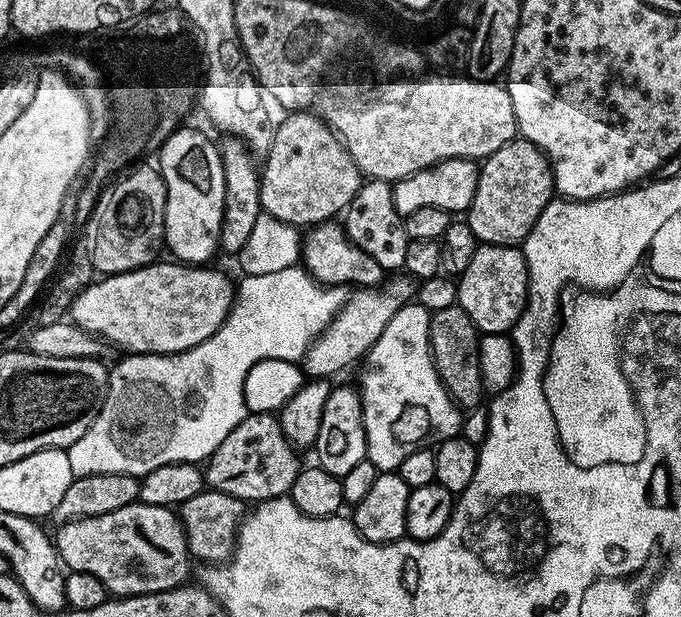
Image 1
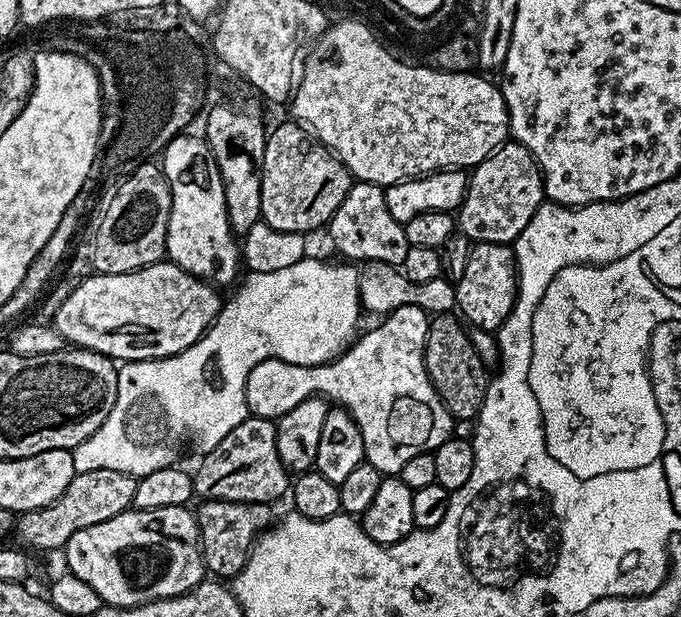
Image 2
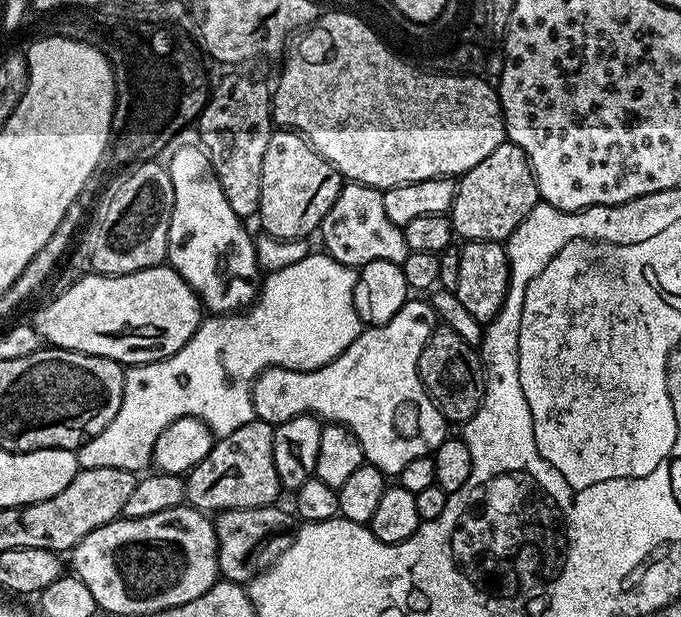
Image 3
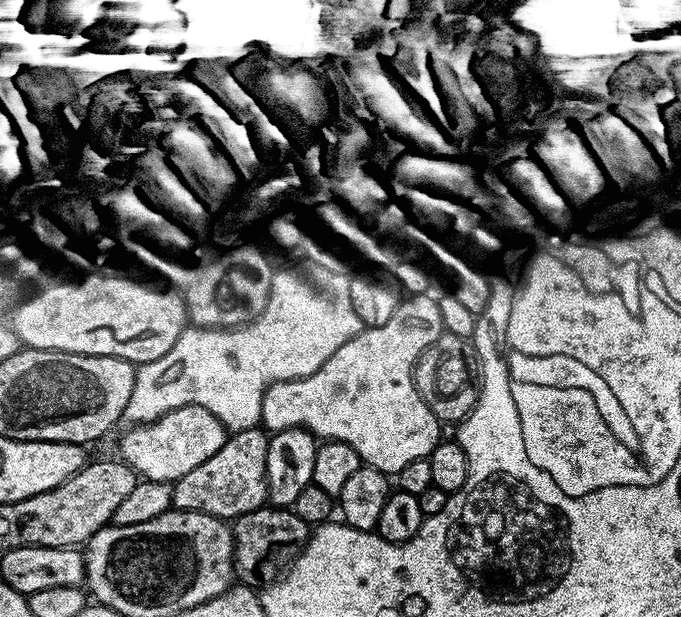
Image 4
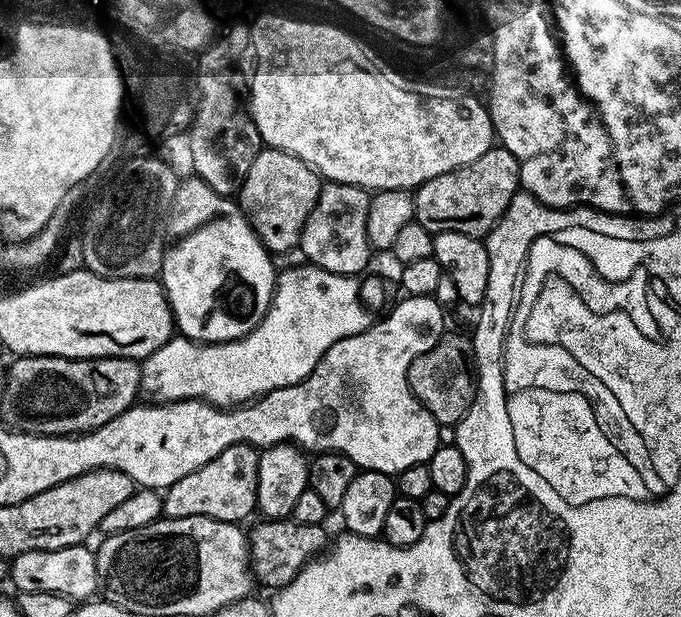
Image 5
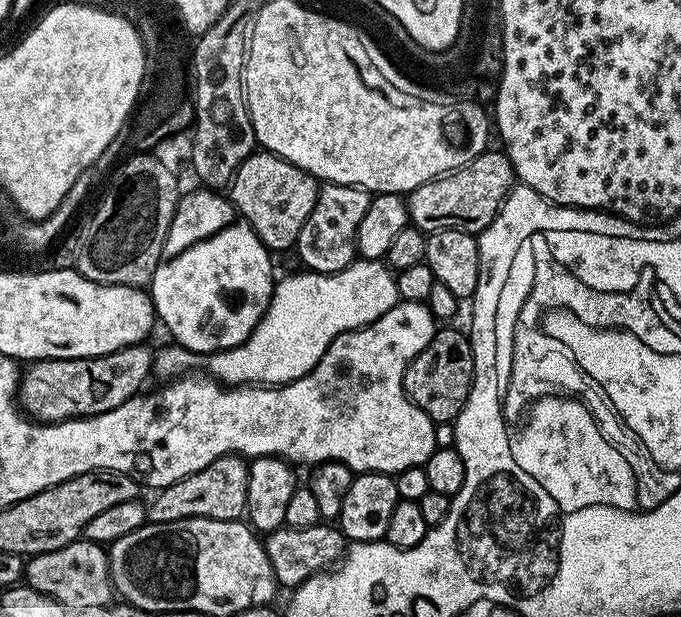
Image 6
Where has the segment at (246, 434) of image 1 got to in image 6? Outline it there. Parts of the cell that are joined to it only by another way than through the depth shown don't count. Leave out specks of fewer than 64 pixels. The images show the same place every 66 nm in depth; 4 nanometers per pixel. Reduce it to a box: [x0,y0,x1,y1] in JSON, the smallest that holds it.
[147,456,249,524]

